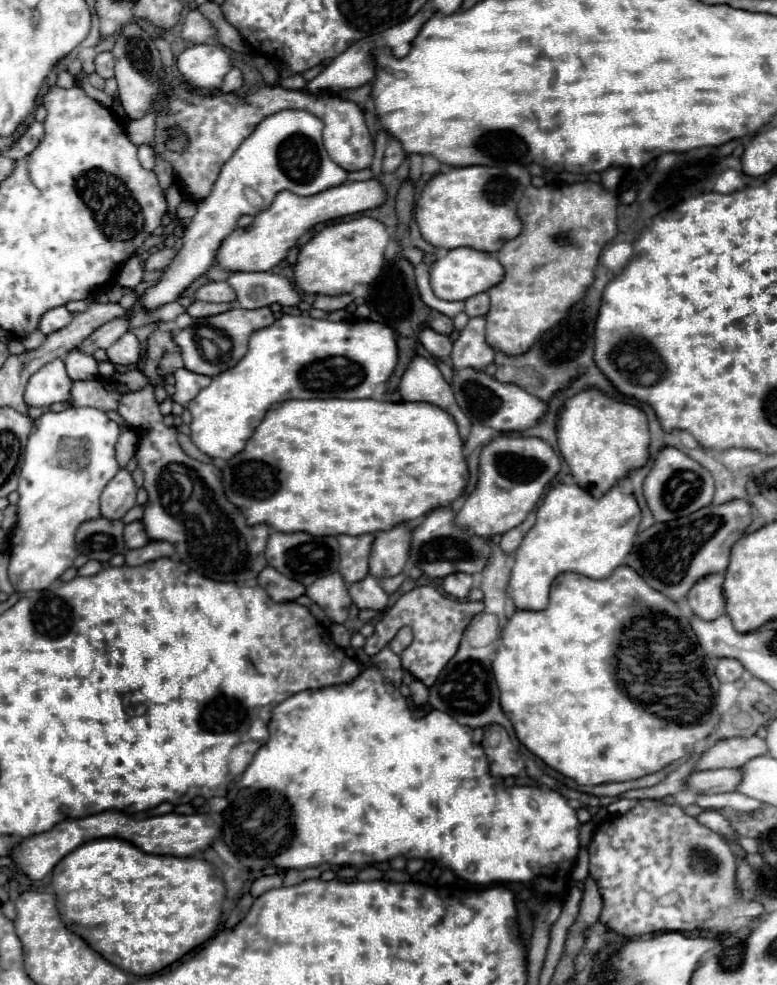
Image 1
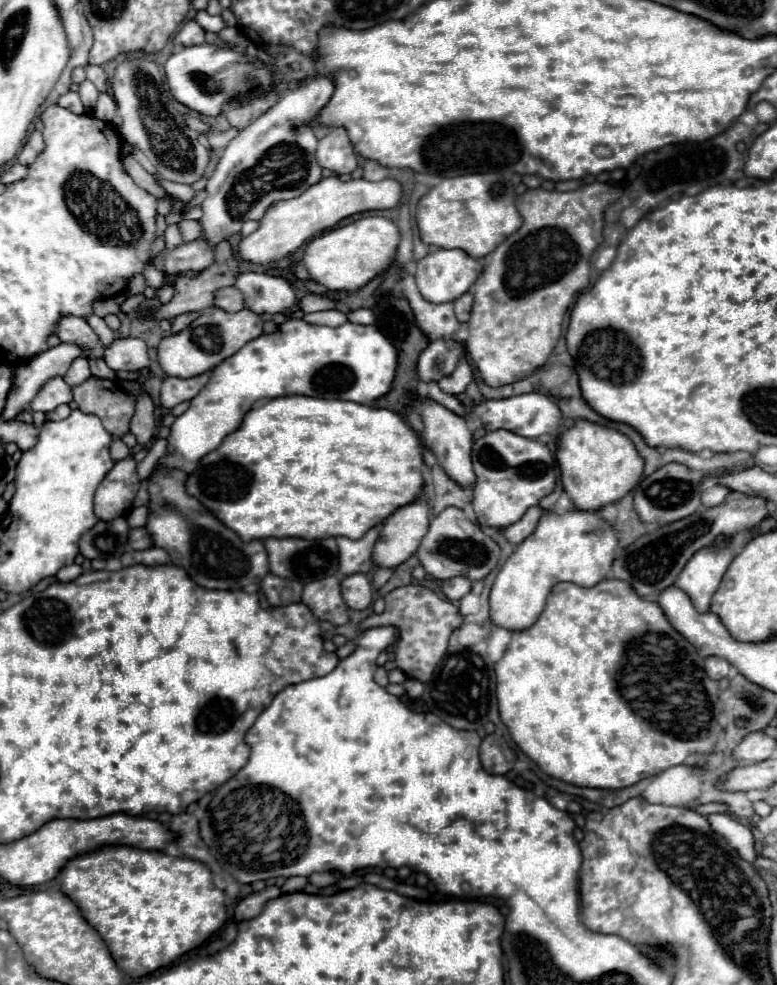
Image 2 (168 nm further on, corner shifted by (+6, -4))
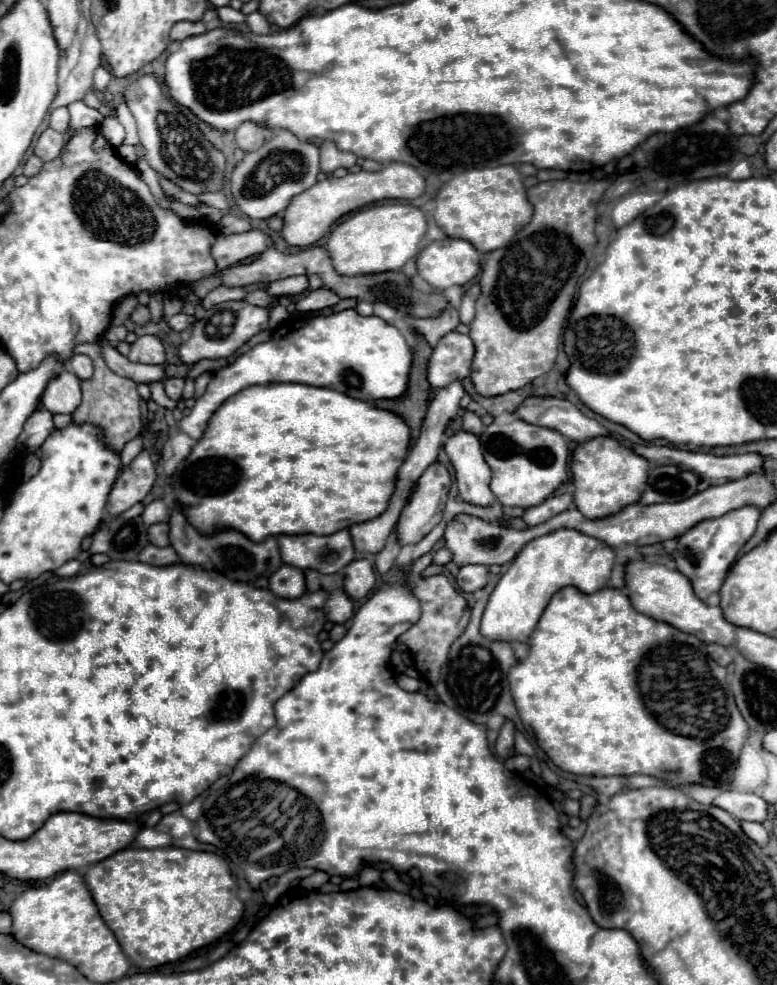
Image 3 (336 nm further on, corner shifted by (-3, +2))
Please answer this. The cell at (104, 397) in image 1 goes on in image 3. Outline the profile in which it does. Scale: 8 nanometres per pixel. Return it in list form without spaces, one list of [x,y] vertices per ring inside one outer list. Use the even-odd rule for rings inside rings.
[[[80,344],[80,352],[88,354],[94,362],[94,376],[82,380],[82,404],[72,412],[72,422],[94,422],[102,428],[104,442],[108,448],[120,452],[126,442],[136,438],[142,430],[140,420],[140,394],[136,390],[136,382],[114,374],[102,360],[96,344]]]

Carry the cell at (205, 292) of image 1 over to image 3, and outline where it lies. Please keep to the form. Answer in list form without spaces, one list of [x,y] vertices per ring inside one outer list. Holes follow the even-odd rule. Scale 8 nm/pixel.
[[[250,290],[244,296],[244,300],[248,304],[254,304],[254,306],[268,306],[268,292],[264,292],[264,290]]]

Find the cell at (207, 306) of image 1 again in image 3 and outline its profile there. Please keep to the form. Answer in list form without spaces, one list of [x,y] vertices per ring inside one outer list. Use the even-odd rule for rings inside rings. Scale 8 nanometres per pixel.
[[[180,312],[180,314],[172,316],[172,318],[168,318],[170,328],[174,328],[176,332],[182,332],[182,330],[190,328],[194,322],[196,322],[196,318],[194,318],[194,316],[188,316],[188,314],[184,314],[184,312]]]

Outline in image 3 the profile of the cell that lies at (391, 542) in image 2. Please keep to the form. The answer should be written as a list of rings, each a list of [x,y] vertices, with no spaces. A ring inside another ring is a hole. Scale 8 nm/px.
[[[436,462],[432,466],[426,468],[426,472],[420,476],[420,480],[416,482],[416,488],[414,488],[414,496],[408,500],[408,504],[402,508],[402,514],[400,514],[400,520],[398,520],[398,526],[396,526],[396,534],[398,534],[398,542],[400,546],[406,546],[406,544],[418,544],[440,520],[442,520],[442,510],[444,510],[444,504],[446,504],[446,496],[448,496],[448,490],[450,490],[450,476],[448,476],[448,470]]]

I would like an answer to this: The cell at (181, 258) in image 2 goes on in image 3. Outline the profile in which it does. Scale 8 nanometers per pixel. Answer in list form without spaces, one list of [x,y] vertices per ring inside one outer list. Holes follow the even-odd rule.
[[[250,230],[244,234],[218,234],[214,244],[210,246],[210,254],[218,266],[224,270],[232,264],[242,262],[252,254],[260,254],[270,246],[270,238],[260,230]]]

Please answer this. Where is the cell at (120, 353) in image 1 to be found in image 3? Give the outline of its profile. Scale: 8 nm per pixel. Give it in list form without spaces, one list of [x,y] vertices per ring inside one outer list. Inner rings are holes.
[[[140,336],[130,344],[128,360],[142,364],[164,364],[164,346],[156,336]]]

